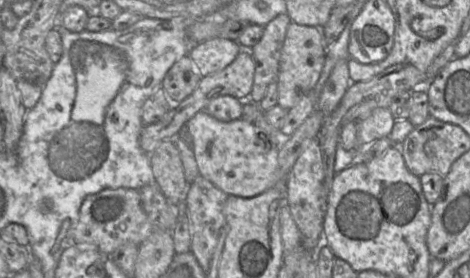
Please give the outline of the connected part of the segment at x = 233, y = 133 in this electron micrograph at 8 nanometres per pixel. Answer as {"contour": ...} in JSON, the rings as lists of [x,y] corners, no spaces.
{"contour":[[[200,111],[186,126],[193,136],[192,150],[200,175],[228,195],[255,197],[274,187],[280,180],[280,150],[265,131],[253,123],[242,119],[223,122],[206,111]]]}

